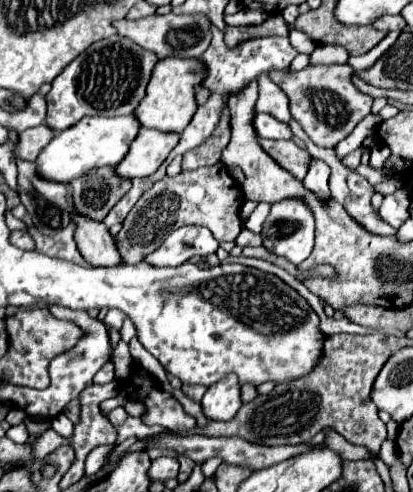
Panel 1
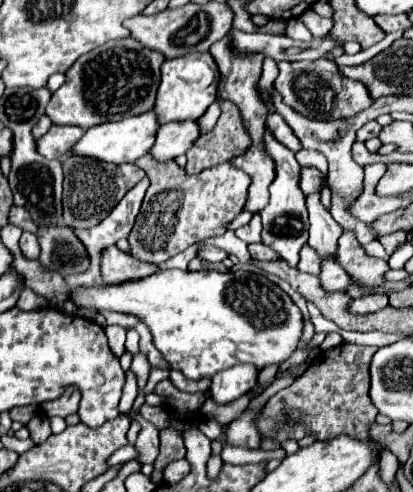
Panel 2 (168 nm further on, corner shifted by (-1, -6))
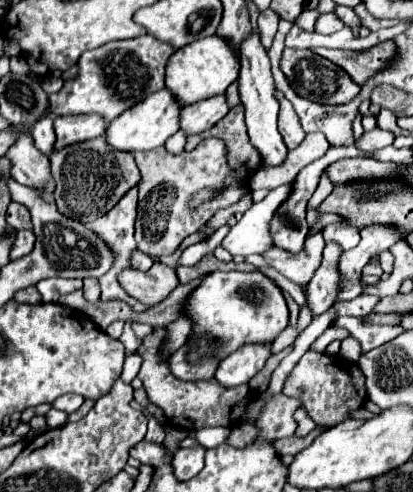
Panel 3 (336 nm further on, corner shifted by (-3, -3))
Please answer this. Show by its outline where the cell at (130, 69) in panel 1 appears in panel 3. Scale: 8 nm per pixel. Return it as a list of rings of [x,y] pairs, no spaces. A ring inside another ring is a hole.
[[[150,34],[132,40],[108,42],[96,50],[88,50],[78,62],[78,78],[64,82],[62,90],[50,96],[52,112],[58,116],[98,112],[110,122],[126,108],[138,104],[138,100],[144,100],[150,92],[164,88],[164,66],[172,54],[174,48],[170,44],[164,44]]]

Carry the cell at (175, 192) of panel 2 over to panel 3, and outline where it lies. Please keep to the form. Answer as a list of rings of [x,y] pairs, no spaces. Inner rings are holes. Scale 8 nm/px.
[[[206,138],[192,152],[170,154],[162,146],[150,152],[134,152],[134,156],[138,170],[142,174],[138,184],[140,202],[138,202],[138,218],[136,218],[136,242],[138,242],[138,250],[142,250],[148,256],[174,254],[180,242],[186,236],[198,232],[218,208],[232,206],[244,194],[242,180],[238,178],[236,172],[230,172],[226,164],[226,146],[220,138]],[[226,176],[238,178],[238,182],[228,186]],[[202,188],[214,188],[218,190],[218,194],[214,196],[214,200],[198,206],[196,210],[188,208],[188,202],[194,196],[194,192]]]

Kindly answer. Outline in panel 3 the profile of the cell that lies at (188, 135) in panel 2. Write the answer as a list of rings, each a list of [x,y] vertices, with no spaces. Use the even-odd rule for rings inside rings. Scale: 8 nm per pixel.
[[[224,94],[200,100],[196,104],[190,104],[190,106],[182,108],[182,124],[180,124],[180,128],[188,136],[198,134],[198,132],[206,132],[214,124],[218,124],[228,114],[228,110],[230,108],[226,104]]]

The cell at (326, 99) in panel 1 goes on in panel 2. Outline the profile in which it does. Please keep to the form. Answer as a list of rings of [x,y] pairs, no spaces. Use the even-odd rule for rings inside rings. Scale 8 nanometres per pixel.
[[[328,59],[298,61],[298,63],[280,61],[278,69],[280,75],[274,83],[276,91],[282,95],[286,105],[290,105],[294,111],[298,111],[308,119],[316,119],[316,121],[348,119],[372,105],[372,97],[368,95],[368,89],[360,81],[352,81],[340,75],[340,69],[334,61]]]

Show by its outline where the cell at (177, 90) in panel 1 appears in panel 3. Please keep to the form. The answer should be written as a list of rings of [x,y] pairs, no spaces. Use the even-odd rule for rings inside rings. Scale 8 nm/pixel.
[[[214,34],[194,40],[170,56],[166,64],[166,86],[170,92],[174,92],[174,96],[178,96],[178,100],[182,100],[182,106],[186,106],[194,104],[196,100],[204,100],[206,96],[216,96],[218,92],[224,94],[226,88],[238,80],[238,68],[240,58],[236,46],[230,40]]]

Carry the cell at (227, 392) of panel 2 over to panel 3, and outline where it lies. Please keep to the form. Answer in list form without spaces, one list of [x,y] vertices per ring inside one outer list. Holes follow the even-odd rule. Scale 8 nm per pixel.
[[[246,344],[220,362],[216,370],[216,380],[226,388],[248,384],[248,380],[258,370],[262,370],[268,358],[270,344]]]

